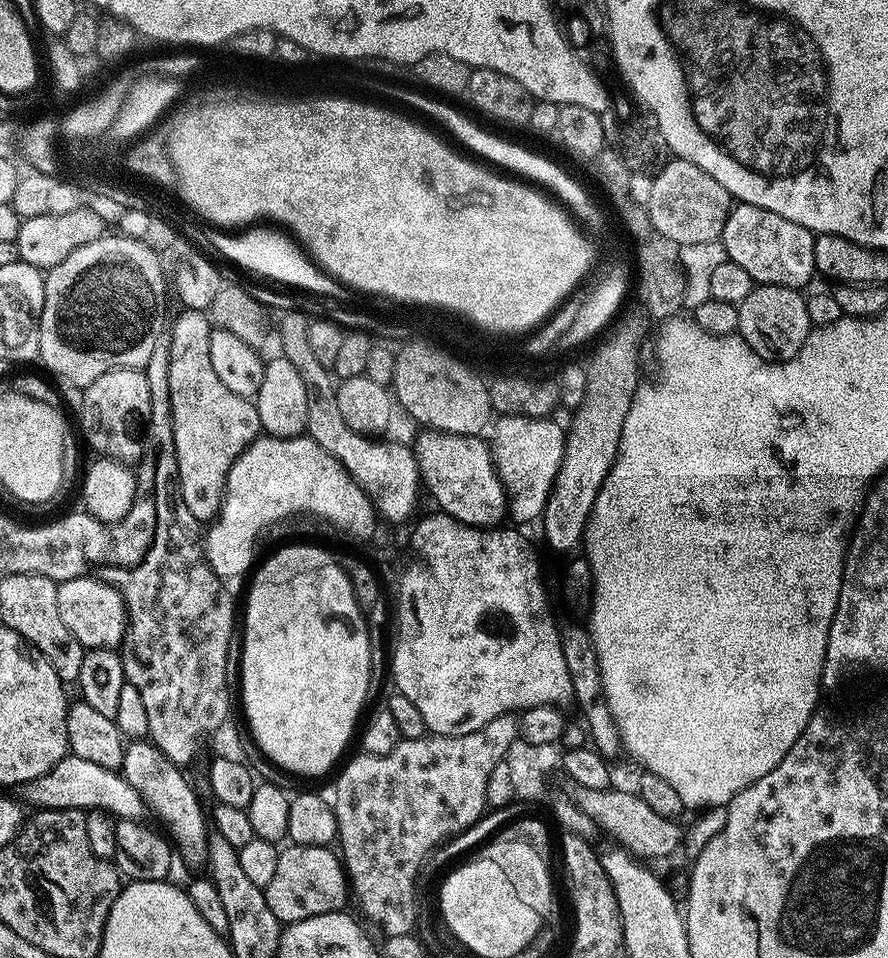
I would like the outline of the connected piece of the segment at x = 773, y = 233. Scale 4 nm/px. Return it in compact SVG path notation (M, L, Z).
M737 203L732 213L726 218L722 243L728 259L738 262L746 274L756 284L773 284L786 286L797 290L803 289L803 284L808 284L812 276L817 275L814 262L814 242L816 236L806 226L798 226L798 222L790 222L790 218L782 218L782 214L774 214L770 210L762 210L753 204Z

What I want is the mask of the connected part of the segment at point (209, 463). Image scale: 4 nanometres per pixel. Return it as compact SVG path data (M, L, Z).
M181 311L181 316L170 324L169 339L169 384L172 403L172 438L175 444L174 472L180 482L180 496L184 505L201 522L212 522L220 515L224 502L228 472L237 458L247 451L249 446L261 435L262 429L255 403L247 396L234 394L226 390L219 380L218 373L210 362L210 334L213 325L203 311Z

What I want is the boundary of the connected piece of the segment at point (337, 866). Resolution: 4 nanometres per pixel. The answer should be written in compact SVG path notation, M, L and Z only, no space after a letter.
M292 844L281 851L274 878L264 888L264 897L274 918L287 926L307 916L341 911L350 900L350 881L341 857L331 847Z

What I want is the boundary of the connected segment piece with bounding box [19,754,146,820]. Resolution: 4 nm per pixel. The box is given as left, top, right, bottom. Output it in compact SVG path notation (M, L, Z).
M63 756L46 774L30 780L19 789L19 799L25 805L33 804L36 810L55 810L57 808L78 808L98 810L121 820L136 820L145 811L144 799L140 792L124 780L117 771L103 768L81 756Z

